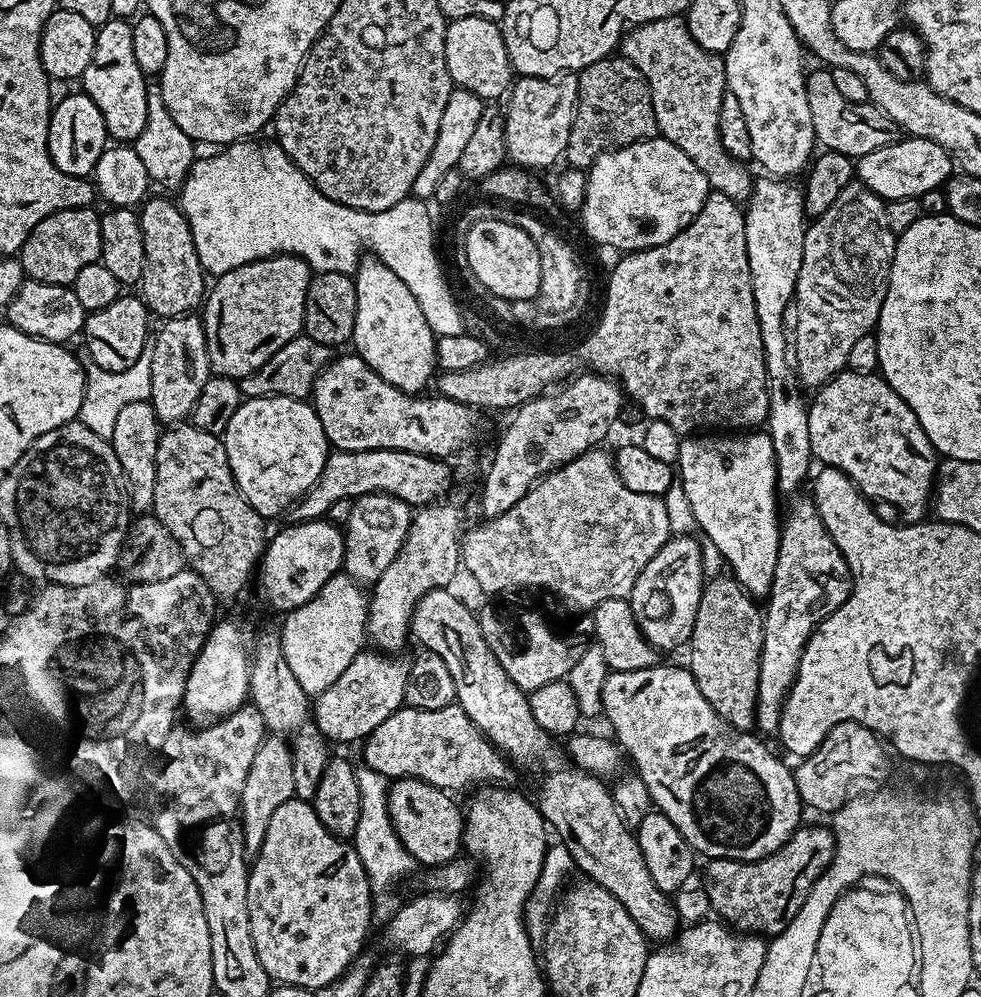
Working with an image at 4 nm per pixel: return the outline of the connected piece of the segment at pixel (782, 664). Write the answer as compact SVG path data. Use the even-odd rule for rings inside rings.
M805 494L801 500L796 500L788 508L788 517L783 517L782 527L778 532L778 547L776 564L770 569L770 587L766 597L768 609L763 609L764 637L762 638L762 654L758 666L758 698L756 699L755 727L761 733L779 733L780 719L784 709L784 700L792 683L796 680L796 671L802 658L802 650L812 637L818 625L852 593L852 575L846 566L846 558L842 558L842 550L834 546L834 538L826 530L822 518L816 512L816 501L811 495Z

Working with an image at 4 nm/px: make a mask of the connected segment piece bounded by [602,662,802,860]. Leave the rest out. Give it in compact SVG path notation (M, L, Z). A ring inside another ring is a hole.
M657 662L646 670L609 671L606 686L602 686L602 706L604 707L603 719L608 719L615 743L623 749L627 759L628 756L632 759L632 764L636 767L633 768L635 775L640 776L642 782L646 782L646 790L650 794L653 805L659 812L666 814L666 818L670 818L670 822L674 822L674 826L678 826L678 834L682 834L682 838L686 838L693 853L699 854L701 857L704 855L704 858L708 860L761 860L777 852L796 833L796 829L801 827L802 805L796 789L796 777L793 769L787 768L759 740L759 738L761 739L759 735L751 736L753 734L751 731L741 730L726 723L714 710L714 706L710 706L710 702L706 702L706 698L702 698L702 690L698 690L698 682L694 682L691 668L687 666L679 668L676 664Z

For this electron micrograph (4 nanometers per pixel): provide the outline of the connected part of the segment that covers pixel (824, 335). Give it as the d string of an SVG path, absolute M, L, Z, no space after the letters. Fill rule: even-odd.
M859 182L845 186L842 194L838 194L838 199L831 204L830 210L815 217L805 227L802 270L798 274L794 297L796 336L794 332L790 340L794 372L805 389L821 388L826 381L845 371L854 342L858 342L858 338L869 335L875 329L888 289L888 271L894 258L896 238L897 233L886 223L885 201Z

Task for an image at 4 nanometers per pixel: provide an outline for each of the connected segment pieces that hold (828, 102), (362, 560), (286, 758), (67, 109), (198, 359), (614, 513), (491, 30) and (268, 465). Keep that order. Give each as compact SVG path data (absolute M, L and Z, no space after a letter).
M809 71L804 85L806 86L806 103L810 105L810 122L814 122L816 143L821 149L859 158L870 154L870 150L878 150L878 146L893 144L898 139L896 124L890 118L886 118L886 114L882 114L882 110L875 108L871 102L867 104L851 104L846 102L846 98L842 98L842 93L834 87L834 78L831 71L820 71L824 72Z
M371 492L358 496L352 501L353 510L347 523L343 525L344 534L344 567L351 580L361 586L375 584L377 578L398 558L398 550L402 550L402 542L406 542L406 534L412 525L413 505L402 502L402 498L391 496L385 492Z
M265 738L258 746L258 754L254 754L254 762L250 762L250 772L246 774L246 784L242 786L240 795L238 819L244 830L245 853L259 852L262 838L266 838L266 826L270 826L274 810L278 810L282 802L293 799L295 795L291 747L283 739Z
M76 90L73 96L64 96L57 104L55 101L48 117L48 153L62 174L91 177L95 173L98 158L109 144L110 137L102 110L98 110L98 106L84 91Z
M199 315L173 316L161 324L164 325L160 333L157 336L155 333L150 344L150 394L159 423L172 426L191 417L194 402L198 402L198 394L202 394L212 367L206 350L204 322Z
M604 450L583 452L578 458L561 464L559 468L555 468L553 472L543 476L523 498L514 502L514 506L510 506L510 510L506 510L506 514L498 514L485 519L483 521L485 524L480 524L477 528L470 529L469 532L467 529L463 533L460 541L462 568L465 573L468 571L472 575L473 582L482 591L508 592L511 588L545 588L546 591L561 596L566 603L573 604L576 608L585 608L585 610L597 608L599 604L610 598L622 600L631 597L634 582L638 582L638 574L642 574L642 570L646 570L646 562L650 562L650 558L654 558L654 554L658 554L658 550L662 550L662 546L670 538L672 527L670 526L670 518L666 518L666 506L663 499L650 494L638 494L638 490L630 490L630 486L626 486L616 472L615 459L600 451Z
M458 18L446 30L446 66L457 88L470 90L486 102L496 102L514 83L512 63L506 54L506 42L501 25L486 18Z
M254 396L245 399L238 406L234 418L230 418L230 426L226 426L222 439L238 490L244 495L244 501L265 518L276 516L279 512L280 515L287 513L310 490L310 486L314 486L330 451L316 409L308 400L295 400L289 396Z

